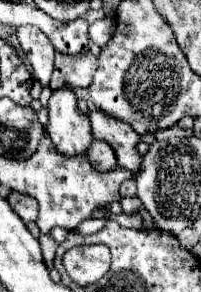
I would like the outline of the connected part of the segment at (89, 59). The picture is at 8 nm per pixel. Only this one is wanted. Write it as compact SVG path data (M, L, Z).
M56 53L56 69L52 73L50 89L58 89L62 85L72 87L88 87L96 73L98 61L92 53L70 57L64 53Z

